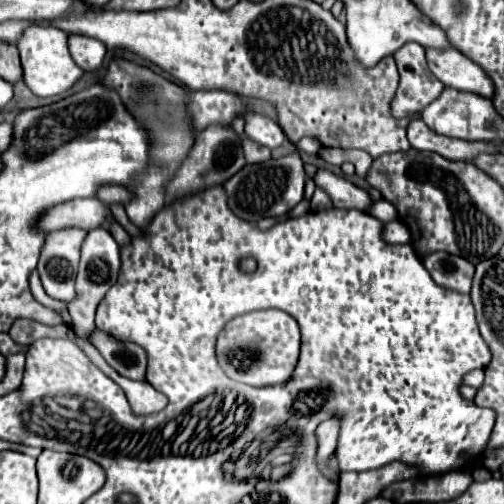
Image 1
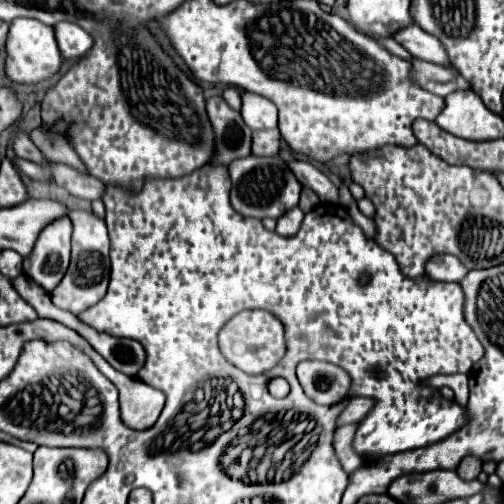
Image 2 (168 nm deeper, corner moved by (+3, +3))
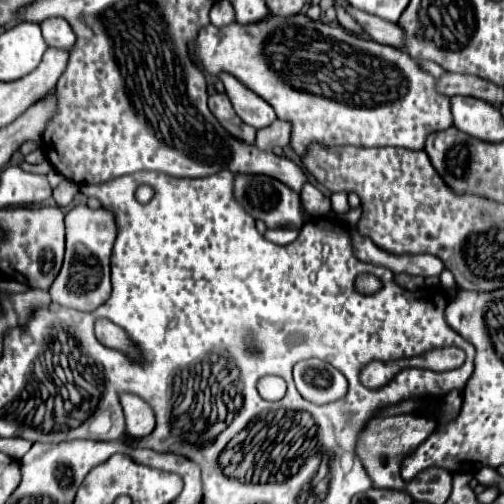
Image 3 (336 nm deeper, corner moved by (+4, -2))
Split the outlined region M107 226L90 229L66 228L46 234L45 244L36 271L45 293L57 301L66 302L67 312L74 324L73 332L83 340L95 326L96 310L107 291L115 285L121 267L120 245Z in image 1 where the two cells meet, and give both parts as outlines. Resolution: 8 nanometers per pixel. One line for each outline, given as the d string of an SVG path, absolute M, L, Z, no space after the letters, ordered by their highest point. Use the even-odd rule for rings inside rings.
M107 226L90 229L80 250L80 262L75 282L76 296L72 301L66 302L66 311L70 313L74 324L73 332L83 340L88 340L90 332L96 329L94 319L97 307L107 291L118 280L121 267L120 245L113 238Z
M66 228L46 234L36 271L52 299L68 302L76 296L80 250L87 233L84 229Z

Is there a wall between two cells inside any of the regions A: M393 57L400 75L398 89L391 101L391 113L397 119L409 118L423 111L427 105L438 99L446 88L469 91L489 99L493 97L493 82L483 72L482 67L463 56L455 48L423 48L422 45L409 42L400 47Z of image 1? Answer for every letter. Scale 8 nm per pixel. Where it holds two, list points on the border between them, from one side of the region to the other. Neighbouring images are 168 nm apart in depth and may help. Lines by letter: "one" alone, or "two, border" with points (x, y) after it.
A: two, border (426, 48), (424, 55), (428, 69), (446, 87)

